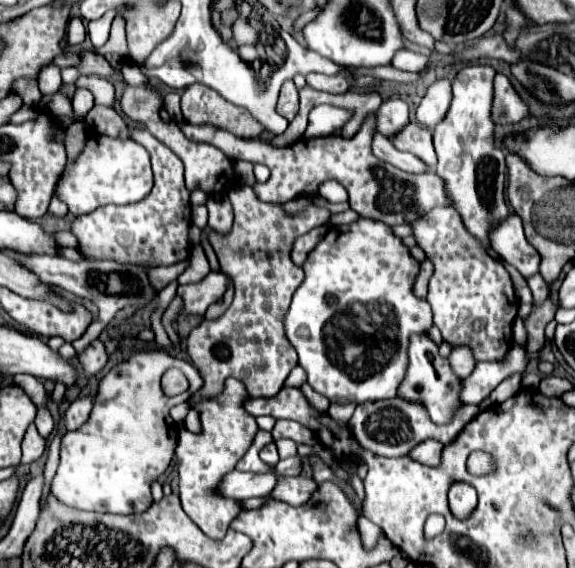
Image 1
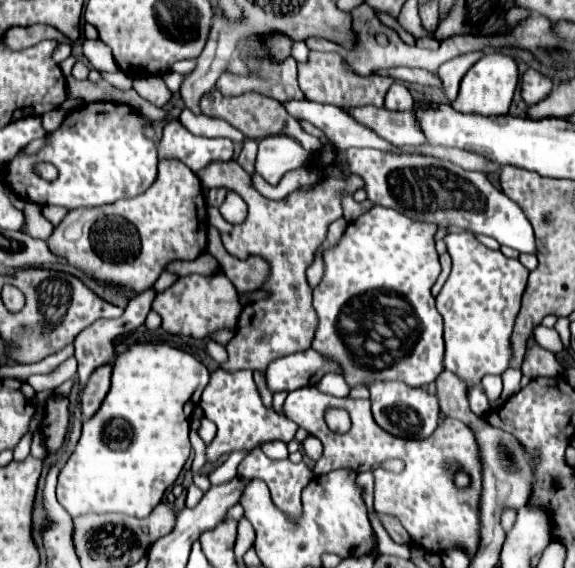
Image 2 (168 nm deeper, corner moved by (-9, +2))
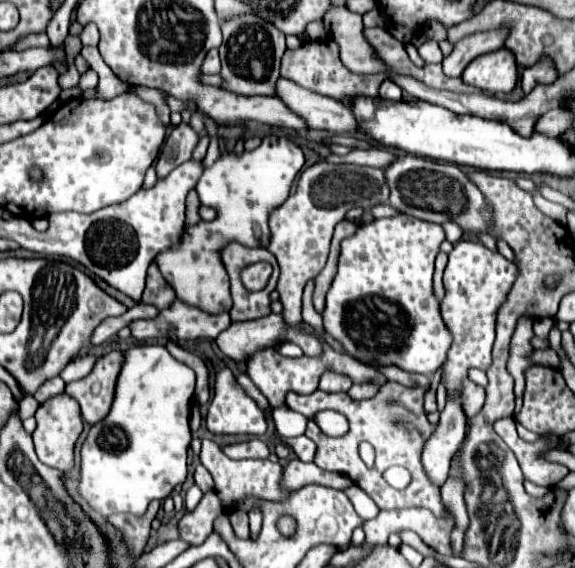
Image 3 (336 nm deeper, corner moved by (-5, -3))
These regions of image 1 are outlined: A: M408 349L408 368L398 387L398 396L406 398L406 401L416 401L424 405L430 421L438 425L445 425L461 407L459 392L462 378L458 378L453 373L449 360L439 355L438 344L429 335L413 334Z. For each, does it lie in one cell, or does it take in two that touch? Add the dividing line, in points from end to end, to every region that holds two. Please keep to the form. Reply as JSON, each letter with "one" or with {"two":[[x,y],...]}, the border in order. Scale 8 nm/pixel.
{"A":"one"}

